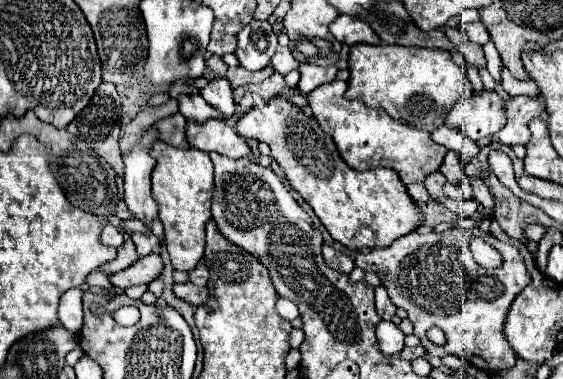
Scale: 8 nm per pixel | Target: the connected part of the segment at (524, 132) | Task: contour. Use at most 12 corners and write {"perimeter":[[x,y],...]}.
{"perimeter":[[517,96],[505,102],[507,124],[493,136],[505,146],[527,144],[527,124],[545,106]]}

